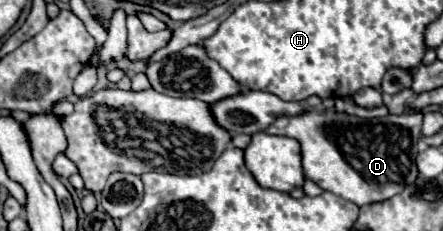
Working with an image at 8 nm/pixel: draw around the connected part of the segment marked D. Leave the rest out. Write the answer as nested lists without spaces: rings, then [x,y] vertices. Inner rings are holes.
[[[310,109],[302,115],[284,115],[276,119],[266,129],[266,133],[294,137],[300,143],[304,175],[320,185],[324,191],[340,195],[362,207],[368,203],[390,199],[406,185],[416,181],[416,143],[420,139],[420,127],[420,113],[360,119],[348,113]]]

